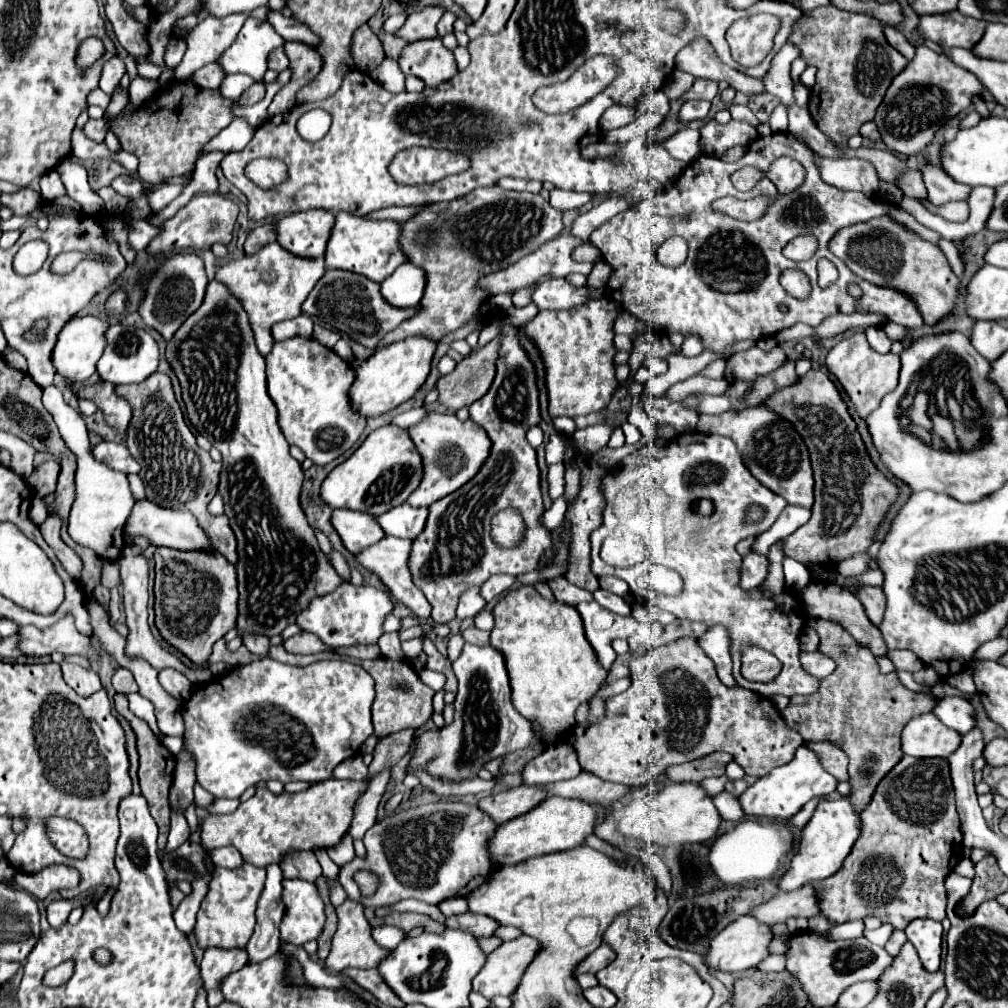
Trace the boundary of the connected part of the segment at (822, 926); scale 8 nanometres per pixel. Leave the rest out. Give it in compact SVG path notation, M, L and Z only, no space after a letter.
M811 916L811 918L808 919L809 923L809 931L814 931L815 933L825 933L833 926L827 922L827 918L825 916Z

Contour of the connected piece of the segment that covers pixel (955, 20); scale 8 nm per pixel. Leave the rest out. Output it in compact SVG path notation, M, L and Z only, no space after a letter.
M959 10L937 14L937 16L921 16L919 28L925 40L943 44L943 46L959 46L973 48L985 34L985 20L977 20L971 16L963 16Z

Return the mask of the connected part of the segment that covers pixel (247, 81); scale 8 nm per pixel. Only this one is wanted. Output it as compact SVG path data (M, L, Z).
M231 74L231 76L225 76L223 78L223 84L219 86L219 90L221 90L221 94L225 98L239 98L241 92L245 92L251 84L253 84L253 80L249 76Z

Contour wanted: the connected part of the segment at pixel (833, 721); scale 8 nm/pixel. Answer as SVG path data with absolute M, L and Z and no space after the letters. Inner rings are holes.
M807 620L811 628L817 630L821 644L819 652L833 658L837 670L821 680L821 690L813 696L793 696L789 706L781 712L787 726L793 726L805 742L829 740L839 744L851 764L849 764L849 782L851 794L849 800L857 806L857 812L869 804L877 782L901 760L901 730L905 724L925 712L931 712L937 704L935 698L907 690L895 672L881 674L875 656L871 650L853 640L853 636L837 622L831 620Z

